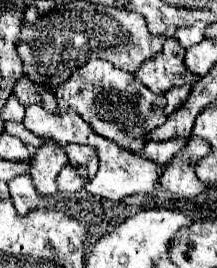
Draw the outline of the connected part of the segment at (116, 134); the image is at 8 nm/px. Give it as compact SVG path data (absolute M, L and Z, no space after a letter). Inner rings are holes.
M93 58L87 66L75 70L71 78L55 90L55 98L61 112L75 110L87 124L91 124L95 134L99 132L99 136L105 136L125 150L139 154L143 152L149 134L165 122L165 116L161 116L167 102L165 96L151 94L151 90L139 86L139 82L133 82L129 88L127 74L101 58Z

